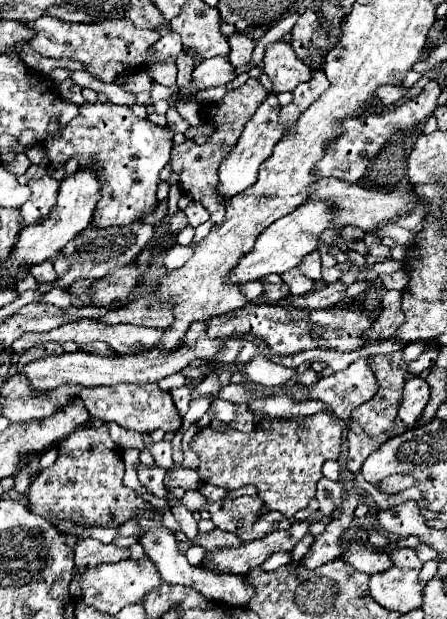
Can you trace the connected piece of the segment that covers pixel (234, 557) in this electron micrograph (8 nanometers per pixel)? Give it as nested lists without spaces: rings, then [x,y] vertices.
[[[309,521],[293,523],[287,531],[275,531],[261,539],[247,541],[241,547],[223,547],[213,549],[203,559],[201,567],[213,565],[215,573],[231,573],[231,575],[245,575],[249,569],[261,565],[277,551],[293,551],[297,541],[307,535]]]

